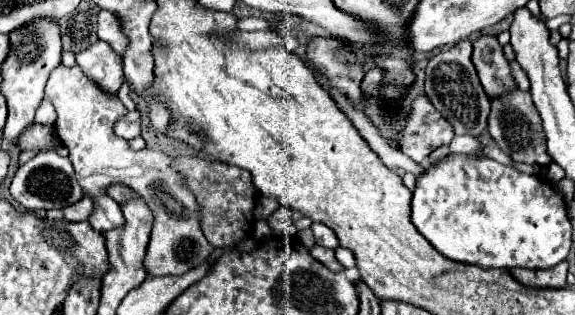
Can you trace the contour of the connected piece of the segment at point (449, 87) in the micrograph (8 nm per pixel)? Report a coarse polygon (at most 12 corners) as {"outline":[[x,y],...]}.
{"outline":[[462,40],[428,60],[426,96],[454,126],[480,136],[490,98]]}

